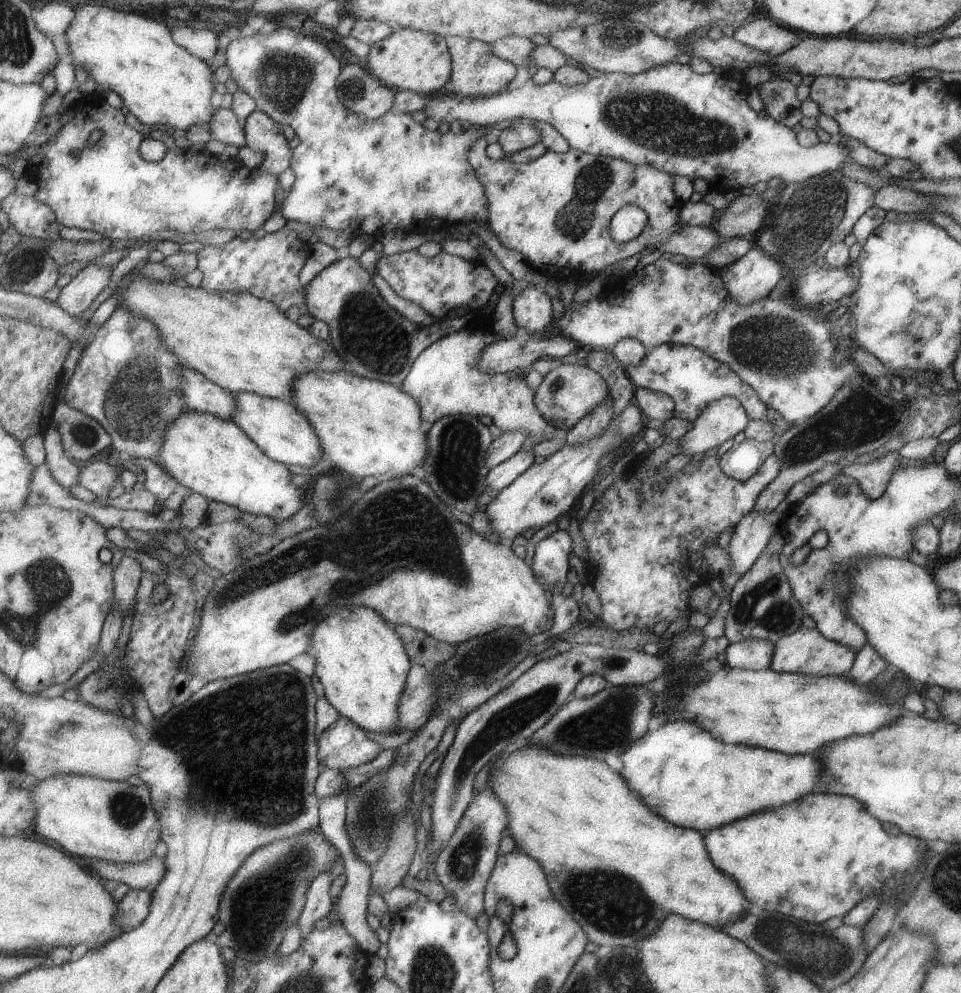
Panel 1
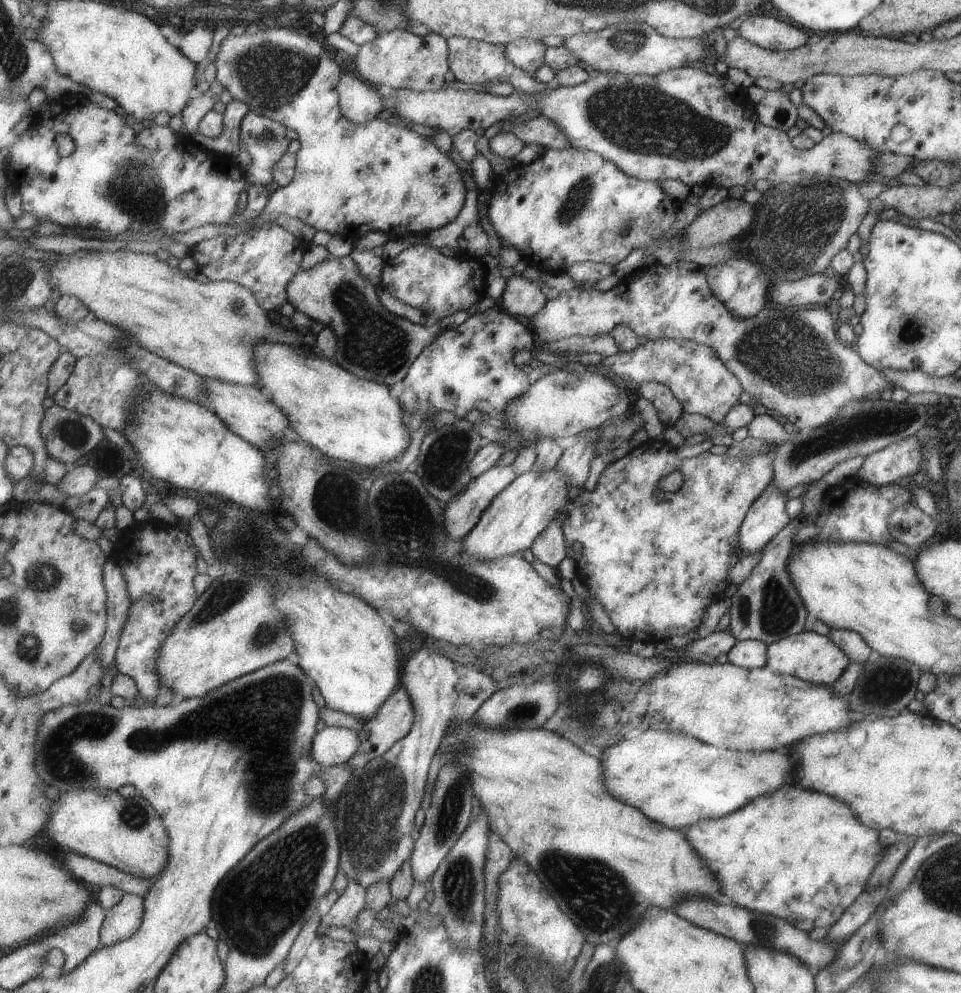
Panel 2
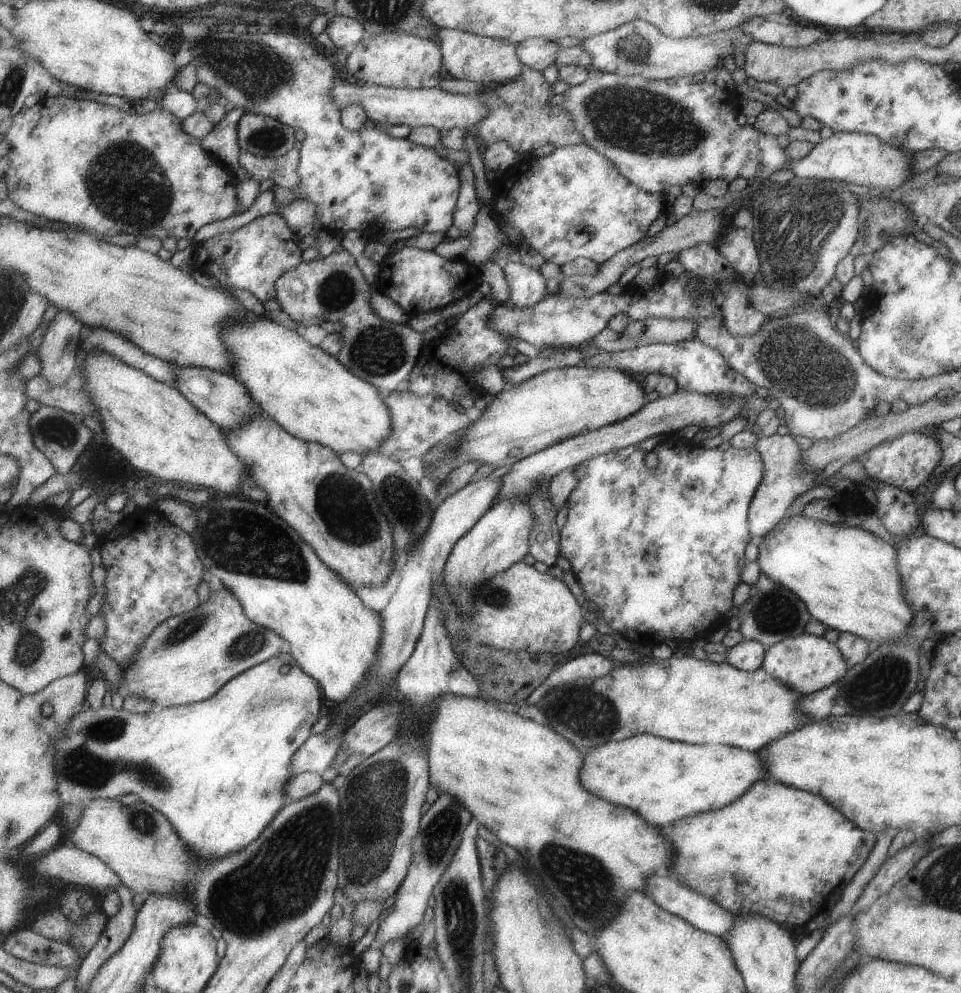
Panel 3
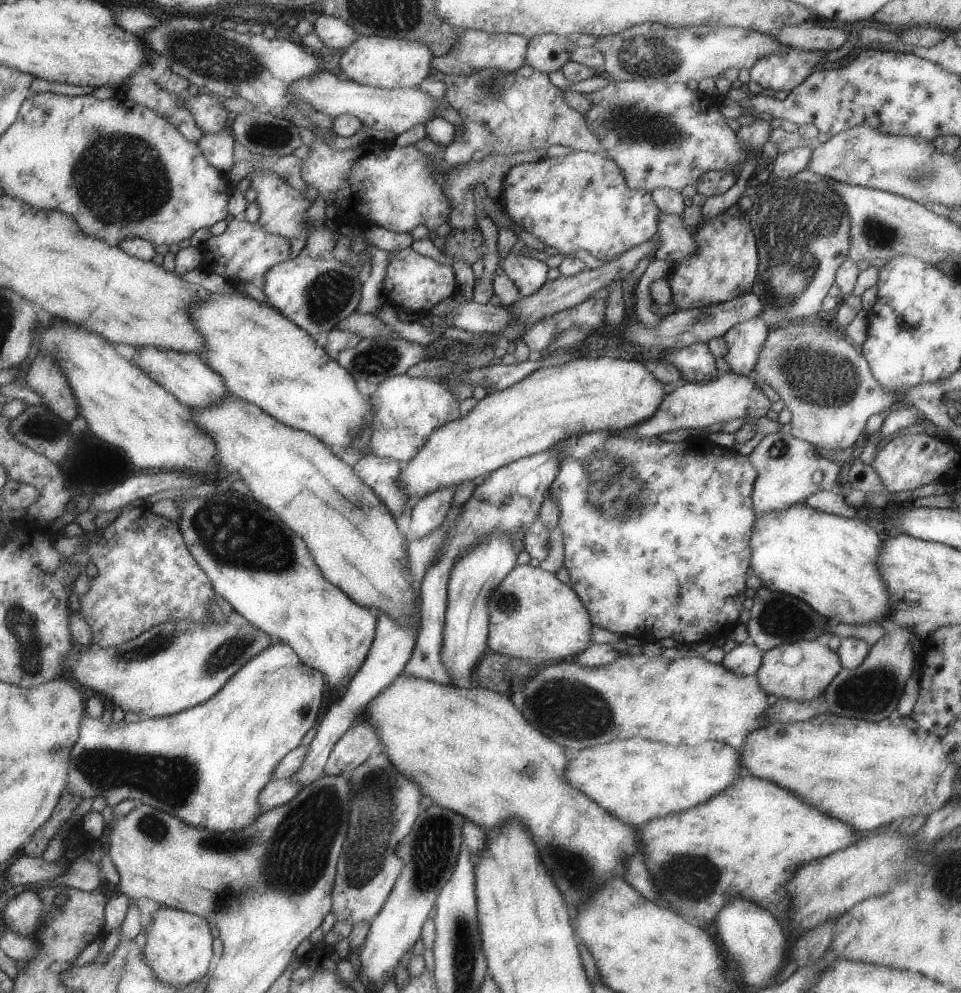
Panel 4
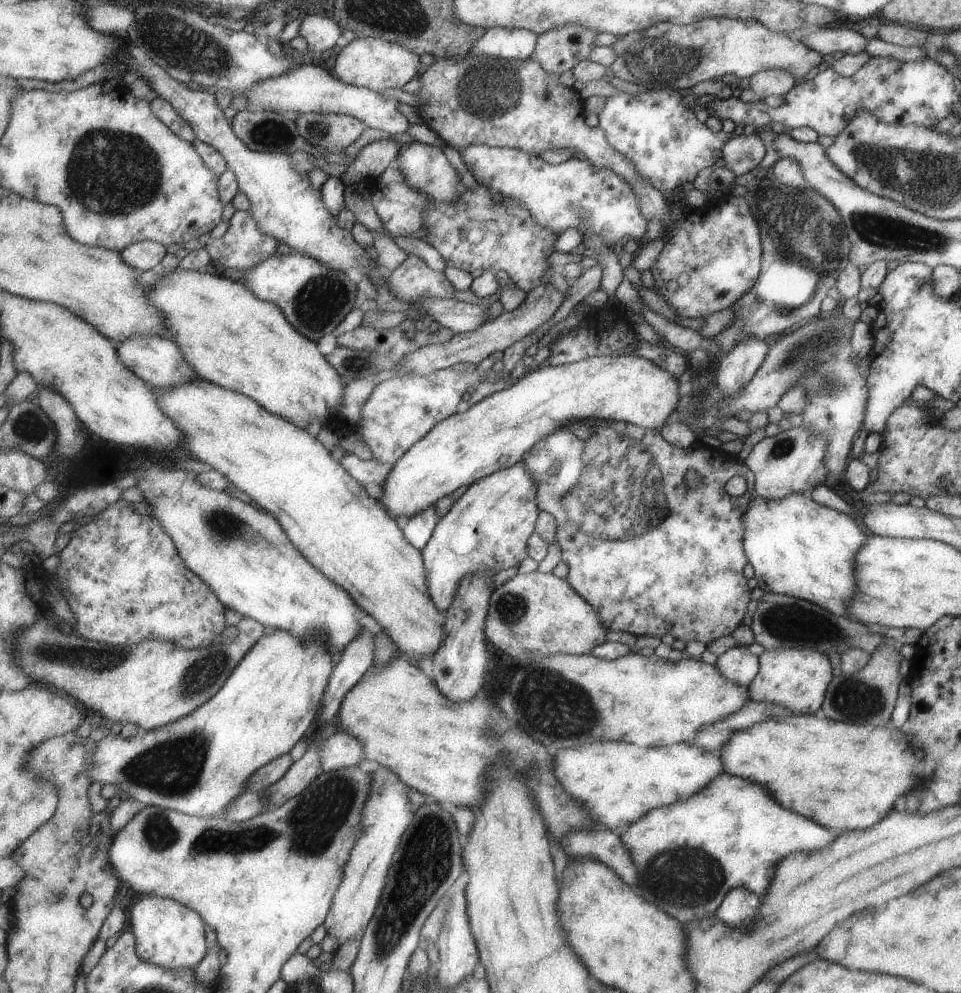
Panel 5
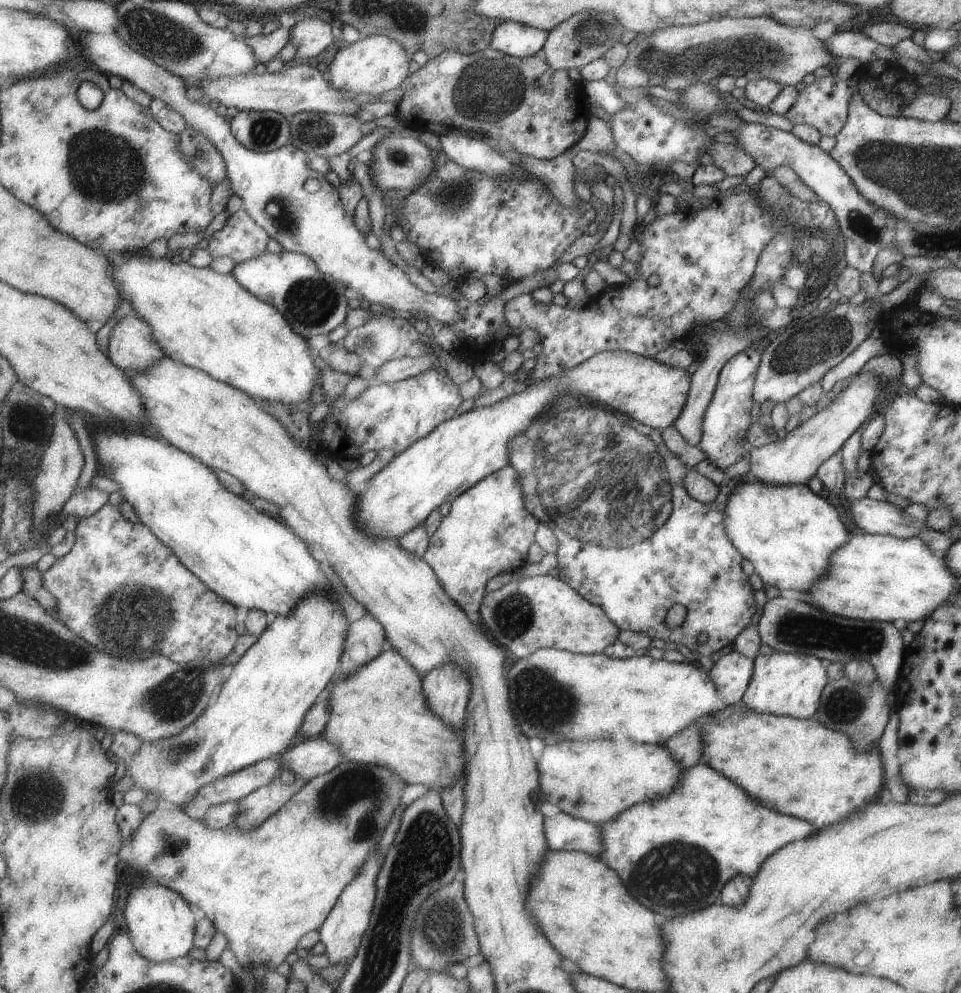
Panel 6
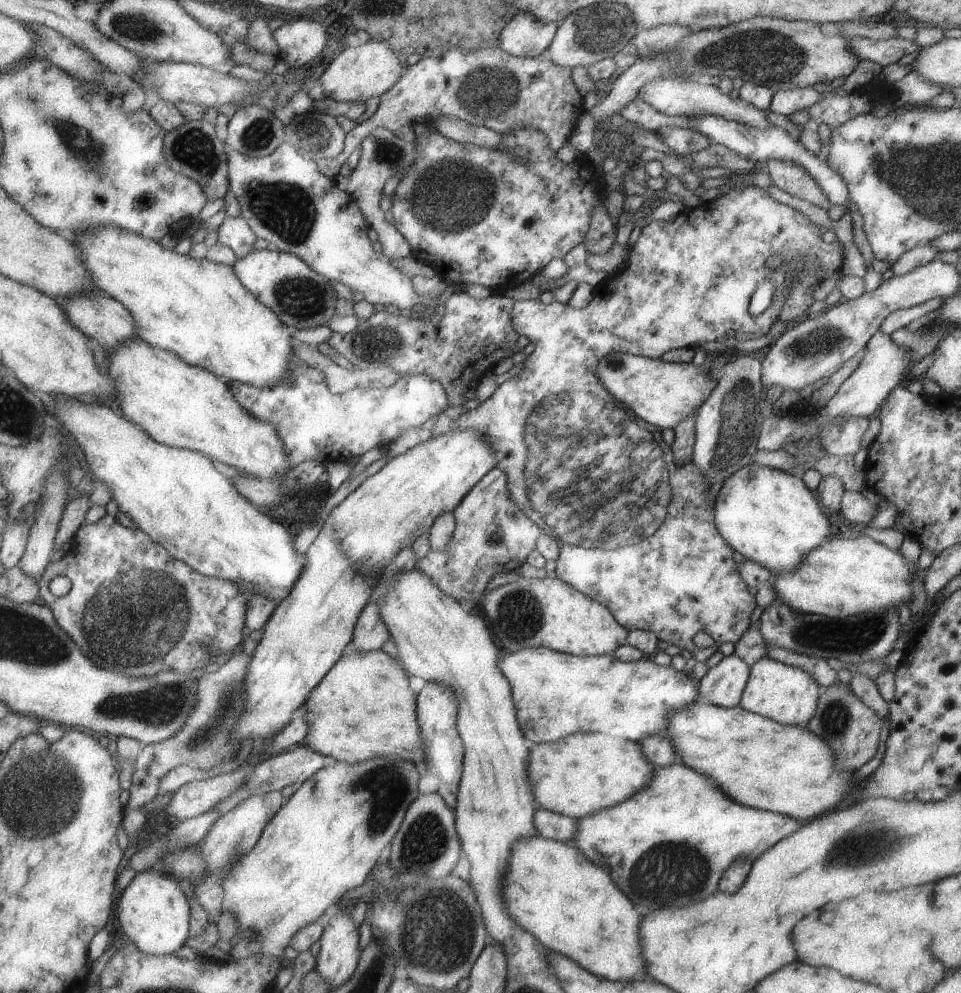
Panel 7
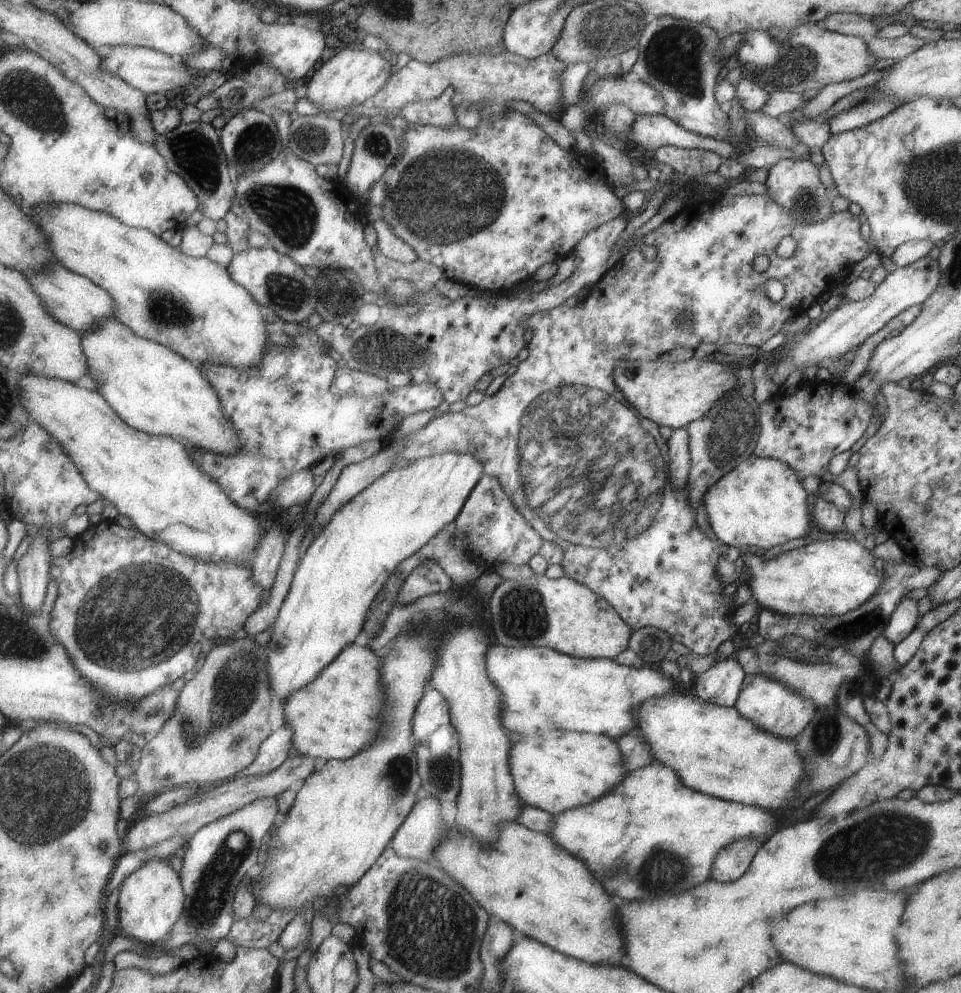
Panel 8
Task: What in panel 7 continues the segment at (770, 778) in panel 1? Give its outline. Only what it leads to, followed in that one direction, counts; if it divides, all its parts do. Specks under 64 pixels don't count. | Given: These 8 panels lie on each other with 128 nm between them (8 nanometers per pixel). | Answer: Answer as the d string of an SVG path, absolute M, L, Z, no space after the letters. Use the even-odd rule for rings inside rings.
M577 733L569 737L560 738L558 741L550 743L537 743L534 744L530 750L531 756L531 766L530 766L530 782L533 783L533 790L535 795L535 800L539 808L547 809L562 815L567 815L568 817L573 817L574 819L580 819L581 817L586 817L587 815L598 812L601 809L609 809L610 806L617 805L618 802L625 801L627 798L633 796L633 794L639 792L643 789L643 786L650 784L654 778L654 768L653 764L645 758L642 753L641 747L638 742L628 741L627 739L620 739L617 737L610 737L609 735L604 735L601 733Z

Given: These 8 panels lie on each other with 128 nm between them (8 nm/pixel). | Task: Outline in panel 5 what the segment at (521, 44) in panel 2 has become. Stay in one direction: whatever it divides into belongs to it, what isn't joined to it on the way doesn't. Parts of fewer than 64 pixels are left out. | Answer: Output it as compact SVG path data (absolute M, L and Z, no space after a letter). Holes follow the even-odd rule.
M570 22L540 35L535 56L545 70L562 75L590 58L598 33L584 24Z

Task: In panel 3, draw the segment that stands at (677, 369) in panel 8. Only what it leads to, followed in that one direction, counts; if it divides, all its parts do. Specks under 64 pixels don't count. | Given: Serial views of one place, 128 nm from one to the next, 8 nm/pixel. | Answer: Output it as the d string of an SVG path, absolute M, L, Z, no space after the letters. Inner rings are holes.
M586 366L563 367L546 370L518 385L505 387L490 398L482 415L470 424L460 438L458 450L467 461L490 464L493 467L512 466L525 457L569 440L601 429L602 426L622 421L638 412L647 404L647 392L635 381L633 375L614 368L591 368Z

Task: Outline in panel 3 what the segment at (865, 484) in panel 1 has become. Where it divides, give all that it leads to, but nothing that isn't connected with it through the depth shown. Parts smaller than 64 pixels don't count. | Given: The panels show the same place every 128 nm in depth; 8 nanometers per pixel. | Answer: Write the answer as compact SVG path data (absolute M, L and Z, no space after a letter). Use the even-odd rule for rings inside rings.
M920 431L899 435L896 439L872 446L857 460L863 465L869 478L911 493L917 486L931 478L931 471L942 457L942 450L935 438Z

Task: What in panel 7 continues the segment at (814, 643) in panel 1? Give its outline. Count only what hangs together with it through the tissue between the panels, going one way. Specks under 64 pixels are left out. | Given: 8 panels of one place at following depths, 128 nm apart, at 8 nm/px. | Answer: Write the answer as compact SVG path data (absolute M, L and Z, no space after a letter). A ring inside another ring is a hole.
M765 657L750 666L750 673L738 705L743 710L771 719L773 722L803 728L815 714L821 689L808 673Z

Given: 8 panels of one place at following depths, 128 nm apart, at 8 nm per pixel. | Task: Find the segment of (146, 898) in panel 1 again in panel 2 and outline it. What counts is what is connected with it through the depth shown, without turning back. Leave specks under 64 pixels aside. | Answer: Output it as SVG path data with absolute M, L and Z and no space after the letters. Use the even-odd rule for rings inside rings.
M125 893L119 904L106 911L101 937L103 947L127 940L139 932L146 911L144 900L142 896Z

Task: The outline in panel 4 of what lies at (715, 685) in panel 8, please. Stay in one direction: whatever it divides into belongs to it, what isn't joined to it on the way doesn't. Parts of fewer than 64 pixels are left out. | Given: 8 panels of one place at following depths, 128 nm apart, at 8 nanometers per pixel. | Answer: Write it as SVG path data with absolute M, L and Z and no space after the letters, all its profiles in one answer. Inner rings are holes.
M741 643L724 653L721 666L740 677L755 675L762 659L762 650L755 645Z

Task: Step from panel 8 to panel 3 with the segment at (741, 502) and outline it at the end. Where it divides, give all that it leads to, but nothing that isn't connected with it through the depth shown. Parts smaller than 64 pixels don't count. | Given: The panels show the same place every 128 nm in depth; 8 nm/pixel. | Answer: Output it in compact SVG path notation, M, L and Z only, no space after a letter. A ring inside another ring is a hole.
M803 513L780 520L757 543L756 561L761 574L790 590L806 606L811 618L841 634L855 635L875 644L899 638L906 633L913 613L903 595L896 569L894 546L859 526L844 526L813 520Z

